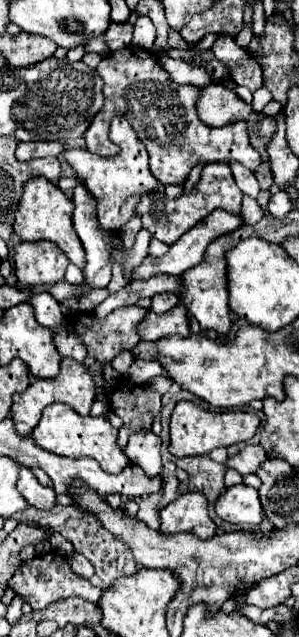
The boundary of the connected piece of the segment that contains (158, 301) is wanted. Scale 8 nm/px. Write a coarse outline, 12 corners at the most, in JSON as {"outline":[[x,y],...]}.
{"outline":[[159,293],[151,299],[151,311],[165,313],[179,303],[175,293]]}

